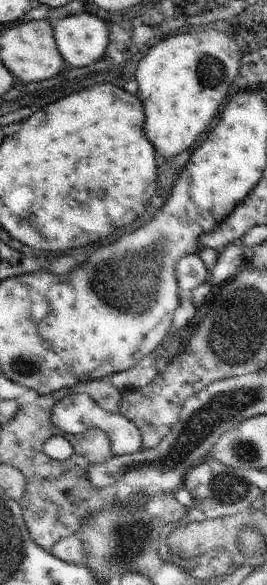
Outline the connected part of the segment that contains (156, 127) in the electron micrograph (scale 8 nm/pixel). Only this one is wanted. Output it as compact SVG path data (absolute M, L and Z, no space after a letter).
M188 31L186 35L172 35L164 37L162 41L156 41L142 57L136 69L136 81L138 83L138 99L142 101L145 113L144 137L150 141L155 151L160 151L162 157L172 157L192 146L197 137L207 132L212 119L218 113L218 107L228 96L228 89L238 75L240 75L240 59L242 51L236 41L228 35L218 31Z

